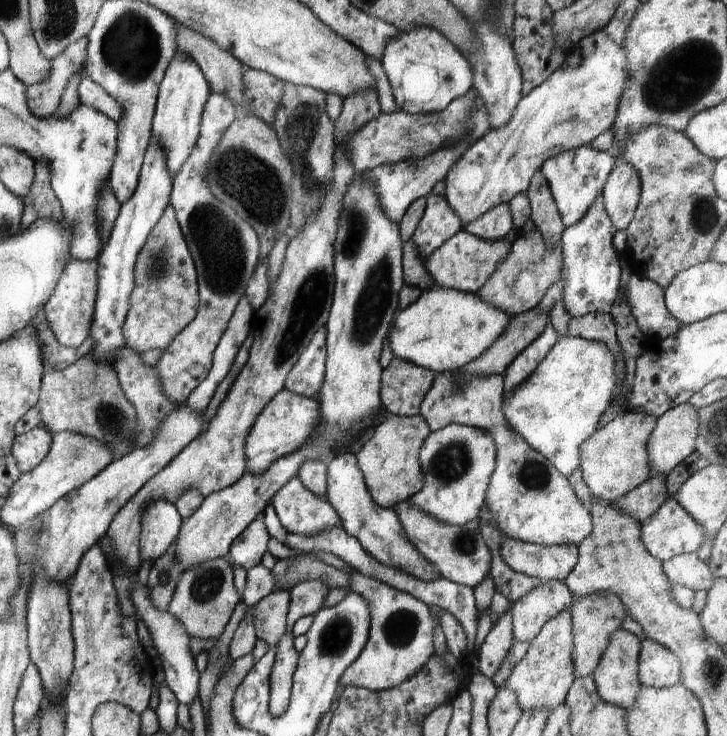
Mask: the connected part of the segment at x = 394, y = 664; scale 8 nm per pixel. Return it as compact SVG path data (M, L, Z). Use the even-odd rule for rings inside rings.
M327 551L302 554L313 554L323 564L349 573L349 592L361 595L369 603L369 614L374 614L374 630L369 630L370 646L365 646L366 654L362 654L362 658L358 658L358 662L350 666L350 670L345 670L346 678L341 678L340 686L351 685L372 691L389 690L409 681L425 669L435 654L434 629L437 626L426 603L414 595L390 587L388 583L362 575L344 560Z

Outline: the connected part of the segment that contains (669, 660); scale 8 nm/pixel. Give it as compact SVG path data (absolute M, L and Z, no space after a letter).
M651 639L641 642L640 680L644 688L669 688L681 682L681 666L668 647Z

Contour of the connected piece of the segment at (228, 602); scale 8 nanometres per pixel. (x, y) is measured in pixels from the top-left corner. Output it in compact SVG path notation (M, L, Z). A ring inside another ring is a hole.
M224 558L215 559L192 569L182 570L167 612L181 623L188 637L196 640L222 639L222 634L243 600L244 596L237 590L233 568Z

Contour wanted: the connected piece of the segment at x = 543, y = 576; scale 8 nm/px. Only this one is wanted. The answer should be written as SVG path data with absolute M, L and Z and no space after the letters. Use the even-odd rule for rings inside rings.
M504 537L500 553L511 569L542 581L565 581L577 567L580 547L575 545L541 546Z

